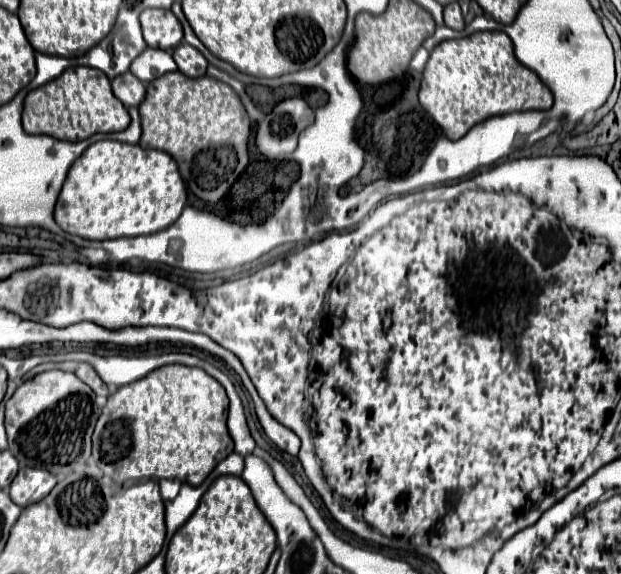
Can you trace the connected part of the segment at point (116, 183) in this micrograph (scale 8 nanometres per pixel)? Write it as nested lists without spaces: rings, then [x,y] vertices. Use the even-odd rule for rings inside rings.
[[[105,139],[87,147],[83,155],[71,165],[63,189],[59,193],[53,217],[55,223],[65,233],[79,235],[91,241],[105,241],[119,237],[151,235],[155,231],[161,231],[181,215],[185,203],[187,203],[187,189],[173,157],[165,155],[163,151],[151,151],[151,149],[145,151],[139,145]]]

